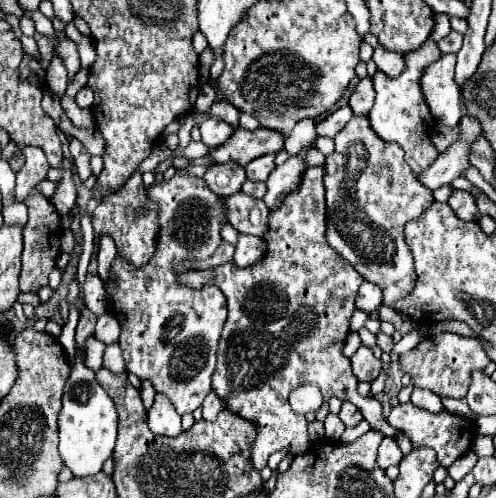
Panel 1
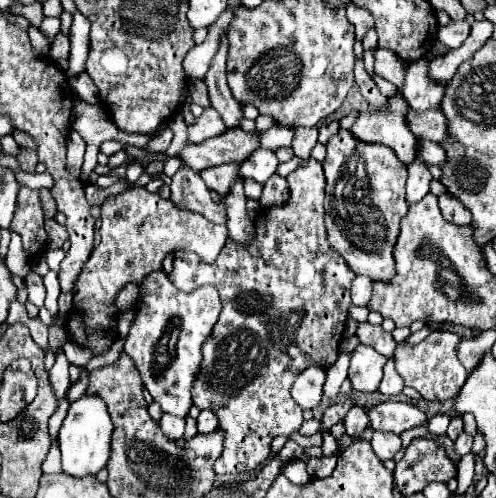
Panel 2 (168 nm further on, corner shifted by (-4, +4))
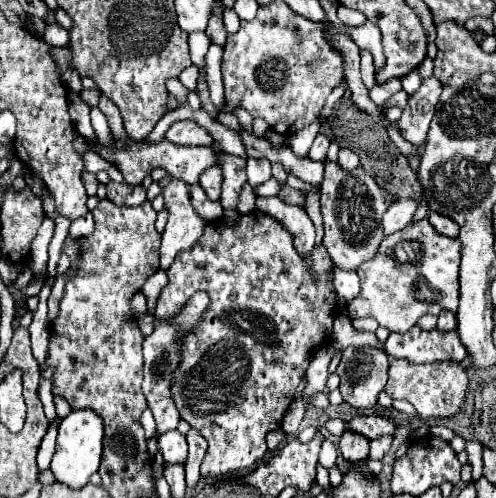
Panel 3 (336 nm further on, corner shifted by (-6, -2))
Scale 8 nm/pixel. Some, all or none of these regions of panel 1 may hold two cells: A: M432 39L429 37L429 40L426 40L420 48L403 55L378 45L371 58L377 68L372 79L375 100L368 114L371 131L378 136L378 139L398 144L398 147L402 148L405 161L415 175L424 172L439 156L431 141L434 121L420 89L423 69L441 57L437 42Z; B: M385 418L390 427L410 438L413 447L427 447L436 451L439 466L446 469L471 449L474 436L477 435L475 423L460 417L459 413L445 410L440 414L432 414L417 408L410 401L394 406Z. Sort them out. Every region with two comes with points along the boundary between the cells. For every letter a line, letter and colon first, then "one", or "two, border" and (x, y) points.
A: two, border (403, 54), (405, 67), (396, 77), (389, 77), (379, 69), (377, 70)
B: one

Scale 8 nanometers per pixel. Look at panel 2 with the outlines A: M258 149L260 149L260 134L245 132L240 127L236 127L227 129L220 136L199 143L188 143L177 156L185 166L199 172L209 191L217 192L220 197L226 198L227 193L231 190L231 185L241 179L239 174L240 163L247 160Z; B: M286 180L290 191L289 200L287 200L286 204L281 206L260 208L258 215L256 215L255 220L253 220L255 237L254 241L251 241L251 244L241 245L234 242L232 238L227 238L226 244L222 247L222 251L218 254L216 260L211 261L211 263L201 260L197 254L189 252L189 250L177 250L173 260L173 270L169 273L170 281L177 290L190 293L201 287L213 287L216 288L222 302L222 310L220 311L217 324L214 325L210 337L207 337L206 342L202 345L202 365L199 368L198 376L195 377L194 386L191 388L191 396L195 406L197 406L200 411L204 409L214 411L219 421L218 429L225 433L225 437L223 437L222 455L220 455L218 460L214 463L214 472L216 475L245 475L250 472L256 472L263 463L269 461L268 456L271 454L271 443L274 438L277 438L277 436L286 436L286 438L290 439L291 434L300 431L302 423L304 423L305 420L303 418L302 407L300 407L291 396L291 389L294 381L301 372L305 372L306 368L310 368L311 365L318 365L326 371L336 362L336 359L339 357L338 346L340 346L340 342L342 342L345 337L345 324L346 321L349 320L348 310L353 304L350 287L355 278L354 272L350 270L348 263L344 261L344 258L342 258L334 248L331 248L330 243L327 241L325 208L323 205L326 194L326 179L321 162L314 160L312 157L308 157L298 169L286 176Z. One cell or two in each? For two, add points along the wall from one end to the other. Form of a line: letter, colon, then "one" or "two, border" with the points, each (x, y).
A: two, border (239, 163), (221, 163), (205, 167), (199, 172)
B: one

